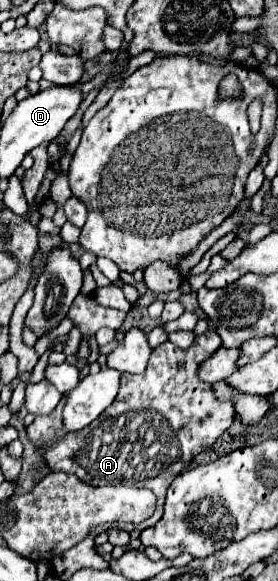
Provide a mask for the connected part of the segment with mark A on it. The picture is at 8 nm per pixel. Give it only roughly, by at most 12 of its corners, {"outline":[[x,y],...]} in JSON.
{"outline":[[215,332],[163,342],[67,432],[65,396],[27,438],[53,472],[157,496],[233,422],[199,378]]}

